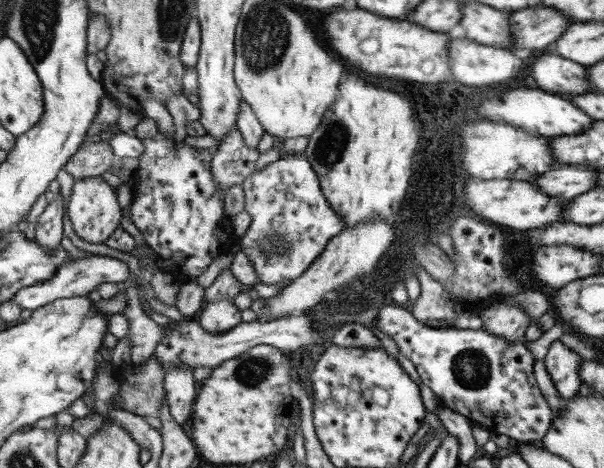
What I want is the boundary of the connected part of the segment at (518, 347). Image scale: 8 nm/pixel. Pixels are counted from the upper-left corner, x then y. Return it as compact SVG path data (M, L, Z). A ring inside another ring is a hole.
M386 305L379 310L377 328L388 335L398 346L402 355L415 366L424 385L438 397L443 406L452 408L478 423L483 429L498 435L506 435L512 442L541 442L547 436L555 413L546 401L535 376L536 360L528 350L528 341L511 342L483 328L460 329L452 325L427 326L418 320L409 307Z

